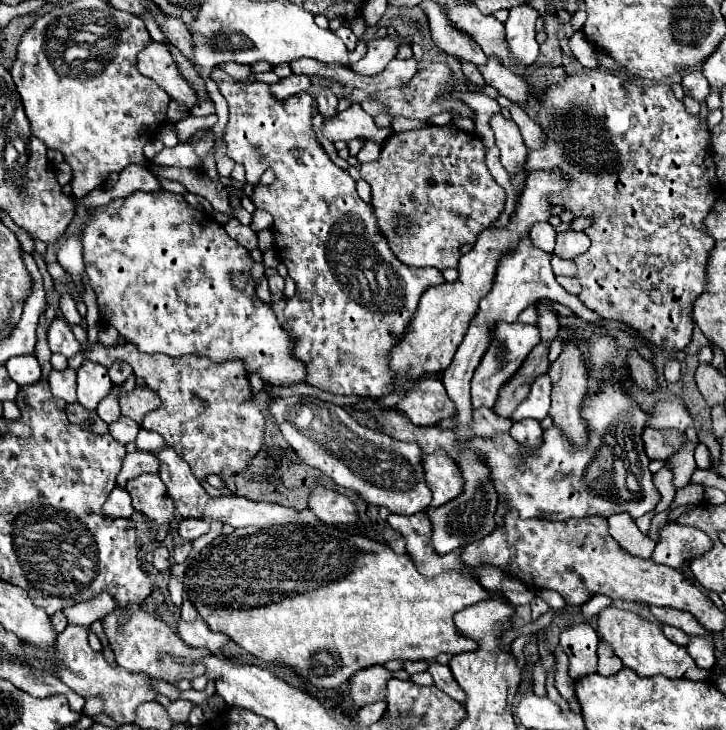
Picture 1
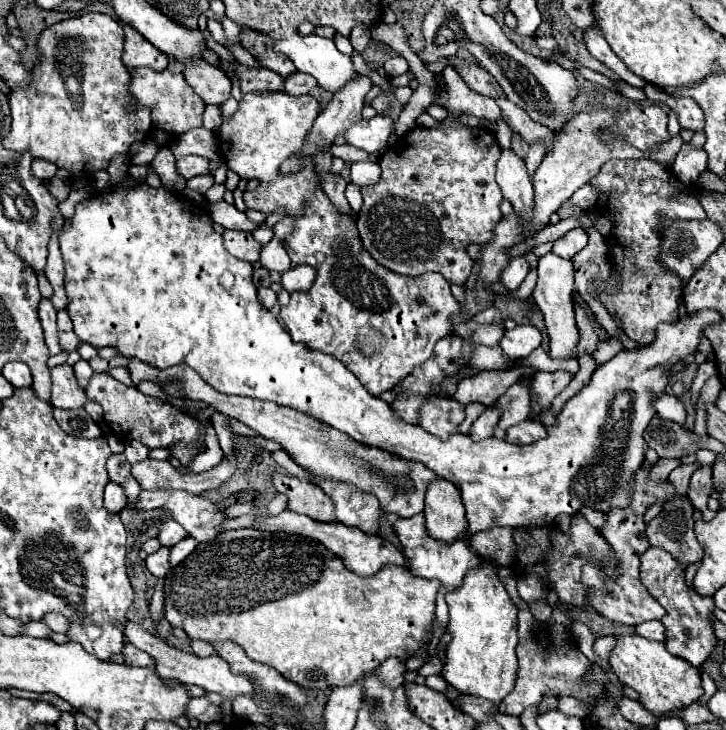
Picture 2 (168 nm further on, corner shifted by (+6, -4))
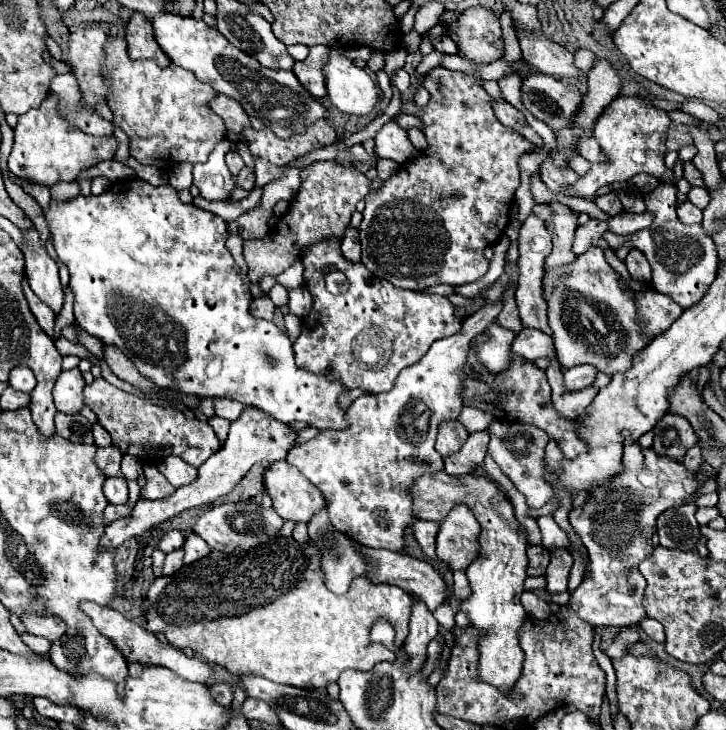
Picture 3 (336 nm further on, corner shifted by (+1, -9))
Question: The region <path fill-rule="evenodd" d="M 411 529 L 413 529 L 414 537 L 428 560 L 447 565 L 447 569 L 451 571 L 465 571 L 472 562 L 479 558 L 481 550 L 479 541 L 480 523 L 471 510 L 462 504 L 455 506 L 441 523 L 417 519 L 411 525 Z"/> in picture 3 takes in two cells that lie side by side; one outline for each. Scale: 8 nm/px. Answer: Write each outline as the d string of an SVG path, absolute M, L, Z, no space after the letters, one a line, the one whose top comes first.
M462 504L455 506L441 522L436 537L436 562L451 571L465 571L479 558L480 534L480 523L471 510Z
M417 519L413 522L413 525L411 525L417 543L430 562L436 562L435 545L440 526L441 523L436 521L420 519Z

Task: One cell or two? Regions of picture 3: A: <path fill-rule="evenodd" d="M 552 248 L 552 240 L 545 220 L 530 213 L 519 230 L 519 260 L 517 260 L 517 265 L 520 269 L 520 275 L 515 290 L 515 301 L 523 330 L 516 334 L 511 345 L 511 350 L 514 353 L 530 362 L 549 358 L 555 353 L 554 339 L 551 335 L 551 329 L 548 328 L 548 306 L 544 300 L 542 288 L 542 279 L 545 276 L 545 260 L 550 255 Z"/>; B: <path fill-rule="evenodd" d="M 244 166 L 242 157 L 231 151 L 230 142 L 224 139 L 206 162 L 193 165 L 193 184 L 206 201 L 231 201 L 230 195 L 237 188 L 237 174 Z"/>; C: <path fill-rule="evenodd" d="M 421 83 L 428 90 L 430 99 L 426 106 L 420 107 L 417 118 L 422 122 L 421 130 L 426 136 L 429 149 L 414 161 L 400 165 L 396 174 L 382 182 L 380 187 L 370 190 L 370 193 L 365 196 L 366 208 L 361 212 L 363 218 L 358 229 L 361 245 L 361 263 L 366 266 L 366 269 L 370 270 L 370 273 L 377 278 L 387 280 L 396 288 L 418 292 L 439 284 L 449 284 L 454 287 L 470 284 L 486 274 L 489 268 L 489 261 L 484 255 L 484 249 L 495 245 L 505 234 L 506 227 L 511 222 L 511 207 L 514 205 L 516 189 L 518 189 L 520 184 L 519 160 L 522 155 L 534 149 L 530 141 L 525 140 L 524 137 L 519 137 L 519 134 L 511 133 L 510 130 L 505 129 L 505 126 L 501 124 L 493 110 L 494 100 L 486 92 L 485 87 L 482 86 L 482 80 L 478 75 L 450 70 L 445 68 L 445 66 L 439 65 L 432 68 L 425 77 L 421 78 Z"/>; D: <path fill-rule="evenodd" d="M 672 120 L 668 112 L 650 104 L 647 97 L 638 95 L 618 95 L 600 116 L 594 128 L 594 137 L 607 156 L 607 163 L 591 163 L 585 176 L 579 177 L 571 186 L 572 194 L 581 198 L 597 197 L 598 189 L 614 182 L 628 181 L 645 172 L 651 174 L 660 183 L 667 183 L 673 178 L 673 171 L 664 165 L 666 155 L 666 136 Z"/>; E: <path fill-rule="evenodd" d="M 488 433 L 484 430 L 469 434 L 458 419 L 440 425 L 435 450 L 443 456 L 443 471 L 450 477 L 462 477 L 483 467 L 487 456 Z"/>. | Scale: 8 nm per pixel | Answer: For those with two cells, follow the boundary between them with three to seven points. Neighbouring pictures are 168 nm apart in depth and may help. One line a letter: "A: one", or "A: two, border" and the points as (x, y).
A: two, border (523, 328), (540, 329), (550, 335)
B: two, border (230, 151), (224, 155), (224, 160), (227, 168), (236, 175)
C: one
D: one
E: two, border (469, 434), (458, 451), (451, 453), (444, 459)

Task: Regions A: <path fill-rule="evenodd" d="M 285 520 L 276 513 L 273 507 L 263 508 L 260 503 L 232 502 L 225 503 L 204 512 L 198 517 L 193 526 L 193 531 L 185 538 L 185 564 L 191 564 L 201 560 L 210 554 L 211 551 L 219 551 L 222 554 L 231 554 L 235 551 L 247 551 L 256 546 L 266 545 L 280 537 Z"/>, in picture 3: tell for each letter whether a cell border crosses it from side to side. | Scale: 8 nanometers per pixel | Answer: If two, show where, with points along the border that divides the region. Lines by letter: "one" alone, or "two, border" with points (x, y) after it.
A: two, border (192, 531), (201, 537), (211, 550)

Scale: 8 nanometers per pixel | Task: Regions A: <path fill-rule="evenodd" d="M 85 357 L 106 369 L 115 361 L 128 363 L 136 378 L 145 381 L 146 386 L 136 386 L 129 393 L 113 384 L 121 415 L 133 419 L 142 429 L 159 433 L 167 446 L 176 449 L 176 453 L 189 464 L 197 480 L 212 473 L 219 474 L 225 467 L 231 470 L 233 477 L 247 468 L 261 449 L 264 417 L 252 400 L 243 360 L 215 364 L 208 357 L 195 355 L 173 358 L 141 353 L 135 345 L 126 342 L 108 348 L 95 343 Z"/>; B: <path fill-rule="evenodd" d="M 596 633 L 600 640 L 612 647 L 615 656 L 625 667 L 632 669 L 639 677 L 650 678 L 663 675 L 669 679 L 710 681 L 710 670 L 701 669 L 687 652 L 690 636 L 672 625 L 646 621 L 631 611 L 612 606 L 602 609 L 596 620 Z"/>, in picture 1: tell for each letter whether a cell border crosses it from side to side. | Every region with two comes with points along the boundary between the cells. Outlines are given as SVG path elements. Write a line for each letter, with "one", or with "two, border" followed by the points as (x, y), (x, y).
A: two, border (146, 387), (150, 388), (159, 398), (159, 405), (144, 415), (140, 425)
B: two, border (661, 624), (661, 631), (672, 642), (685, 646)

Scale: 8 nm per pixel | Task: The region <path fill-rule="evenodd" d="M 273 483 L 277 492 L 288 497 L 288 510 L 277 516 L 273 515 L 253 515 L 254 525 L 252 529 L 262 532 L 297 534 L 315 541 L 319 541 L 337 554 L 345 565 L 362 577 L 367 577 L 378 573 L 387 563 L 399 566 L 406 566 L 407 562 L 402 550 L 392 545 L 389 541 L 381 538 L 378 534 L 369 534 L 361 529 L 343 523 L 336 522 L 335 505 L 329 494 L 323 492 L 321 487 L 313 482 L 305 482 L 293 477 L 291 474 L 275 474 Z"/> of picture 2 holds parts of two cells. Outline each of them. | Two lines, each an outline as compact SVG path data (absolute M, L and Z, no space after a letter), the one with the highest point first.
M288 473L275 474L273 483L278 493L288 497L288 510L321 523L336 522L333 500L318 485L301 481Z
M285 510L277 516L257 514L253 515L253 519L255 520L252 529L258 529L259 531L268 533L285 532L297 534L319 541L327 549L336 553L337 557L340 557L351 571L362 575L362 577L378 573L387 563L393 563L399 566L406 566L407 564L402 550L384 538L381 538L380 535L363 532L357 527L343 525L343 523L338 522L321 523L314 521L311 517L306 517L306 515L290 510Z

